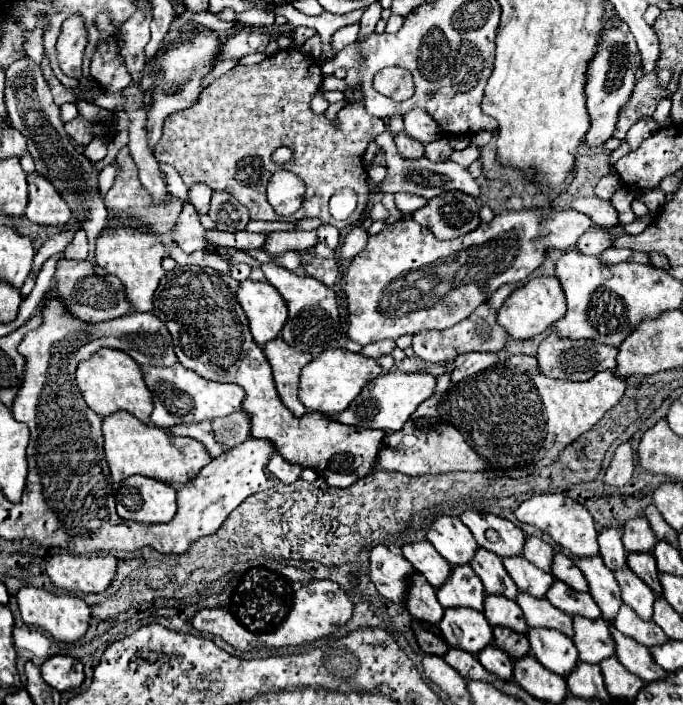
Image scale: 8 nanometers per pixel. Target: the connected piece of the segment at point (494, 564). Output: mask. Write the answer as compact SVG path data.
M479 547L475 557L471 559L471 567L481 577L487 595L505 595L509 599L517 597L515 581L505 571L501 557L497 557L493 551Z

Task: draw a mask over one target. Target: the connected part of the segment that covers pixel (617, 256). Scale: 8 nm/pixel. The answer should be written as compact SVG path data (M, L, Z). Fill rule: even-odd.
M609 247L599 257L607 265L615 265L615 263L621 263L621 261L635 261L635 263L645 263L645 265L649 263L647 253L639 253L639 251L633 251L633 249L617 249L617 247Z

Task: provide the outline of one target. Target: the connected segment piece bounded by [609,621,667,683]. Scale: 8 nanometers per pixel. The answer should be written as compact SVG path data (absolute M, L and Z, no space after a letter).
M609 621L609 631L611 631L611 637L615 641L615 655L617 659L631 671L635 673L637 677L641 677L645 683L649 681L657 681L661 677L667 675L665 669L661 669L653 657L649 657L649 649L641 643L637 643L635 639L631 637L625 637L623 633L619 633L615 627L613 627L613 621Z

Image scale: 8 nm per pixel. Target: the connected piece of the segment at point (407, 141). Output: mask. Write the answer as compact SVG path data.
M405 133L395 135L395 145L397 145L401 157L405 157L405 159L419 159L423 155L423 143L419 143L417 139L413 139Z

